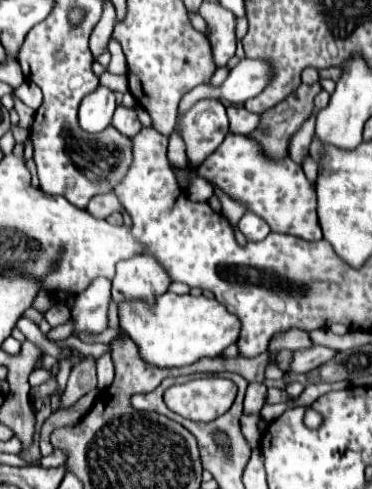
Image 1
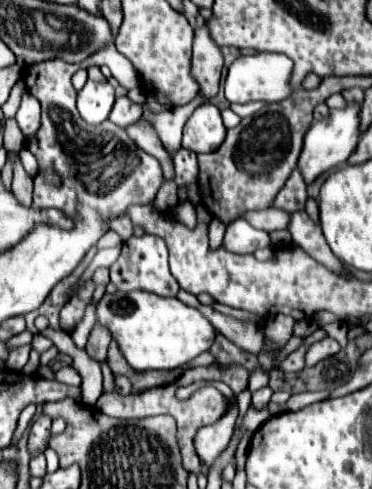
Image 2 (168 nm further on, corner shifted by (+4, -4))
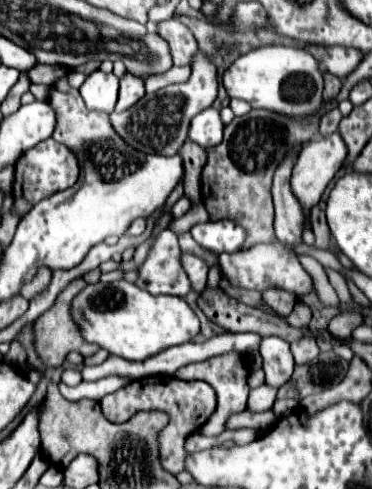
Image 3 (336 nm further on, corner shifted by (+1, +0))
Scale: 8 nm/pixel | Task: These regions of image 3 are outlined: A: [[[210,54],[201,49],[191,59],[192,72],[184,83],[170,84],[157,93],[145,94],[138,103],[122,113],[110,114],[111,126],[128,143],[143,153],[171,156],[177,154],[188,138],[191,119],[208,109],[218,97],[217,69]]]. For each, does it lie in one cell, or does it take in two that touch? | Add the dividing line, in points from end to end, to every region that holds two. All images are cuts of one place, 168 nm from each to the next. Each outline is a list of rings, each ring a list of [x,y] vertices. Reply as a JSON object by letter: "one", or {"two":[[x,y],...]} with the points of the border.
{"A":"one"}

